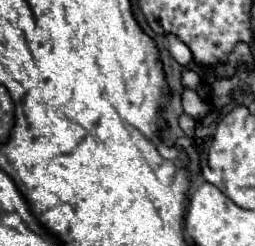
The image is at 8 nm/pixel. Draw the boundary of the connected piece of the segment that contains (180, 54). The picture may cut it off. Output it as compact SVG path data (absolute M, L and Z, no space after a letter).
M168 34L166 38L168 38L168 44L170 44L170 54L172 54L172 58L174 58L180 66L186 68L186 66L190 64L190 60L192 60L192 52L190 52L188 46L186 46L184 42L180 42L176 36Z

